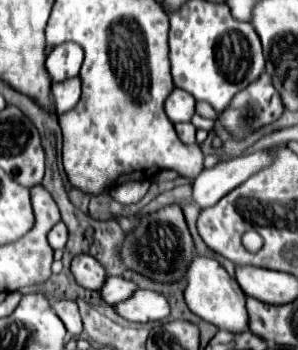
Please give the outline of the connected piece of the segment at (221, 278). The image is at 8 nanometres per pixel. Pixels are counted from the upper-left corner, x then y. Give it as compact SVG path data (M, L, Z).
M193 258L187 270L187 288L185 302L193 314L217 326L219 330L227 330L233 334L249 330L249 316L245 308L245 292L237 286L237 282L227 274L227 270L213 258Z

